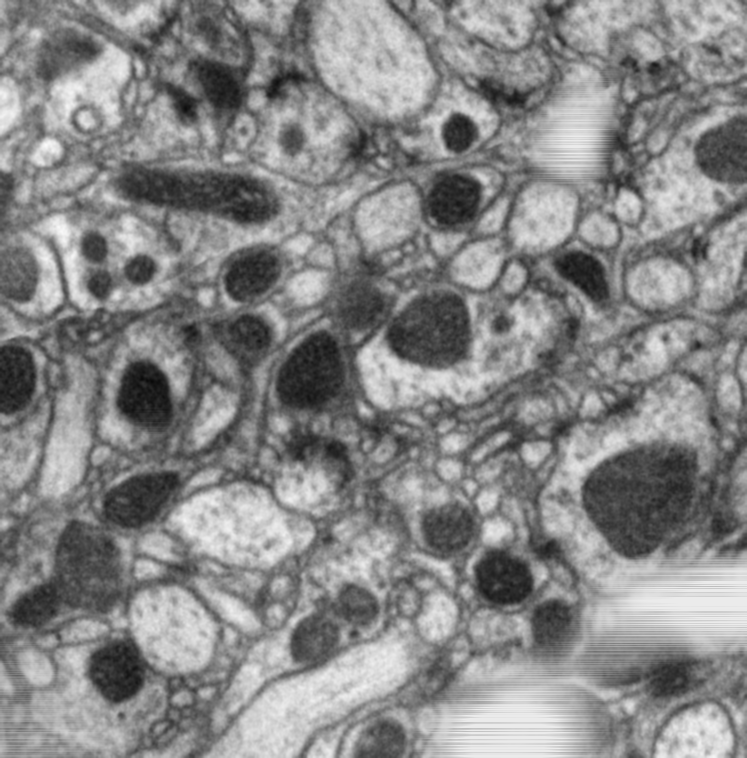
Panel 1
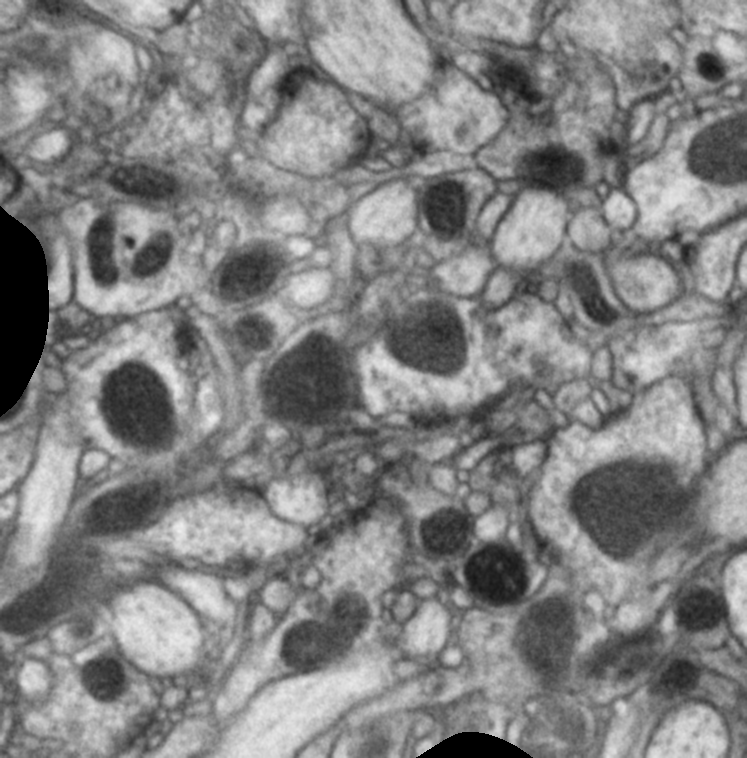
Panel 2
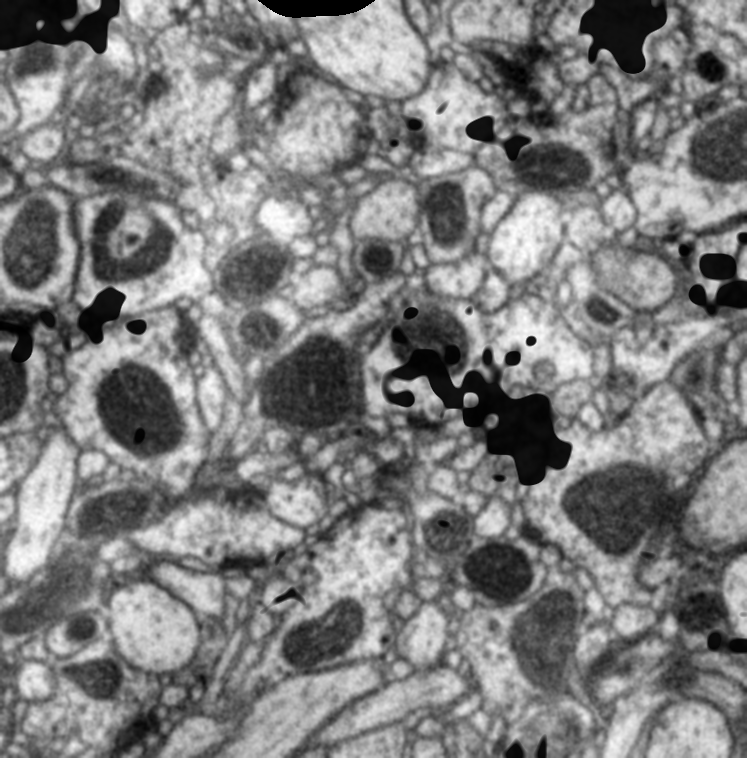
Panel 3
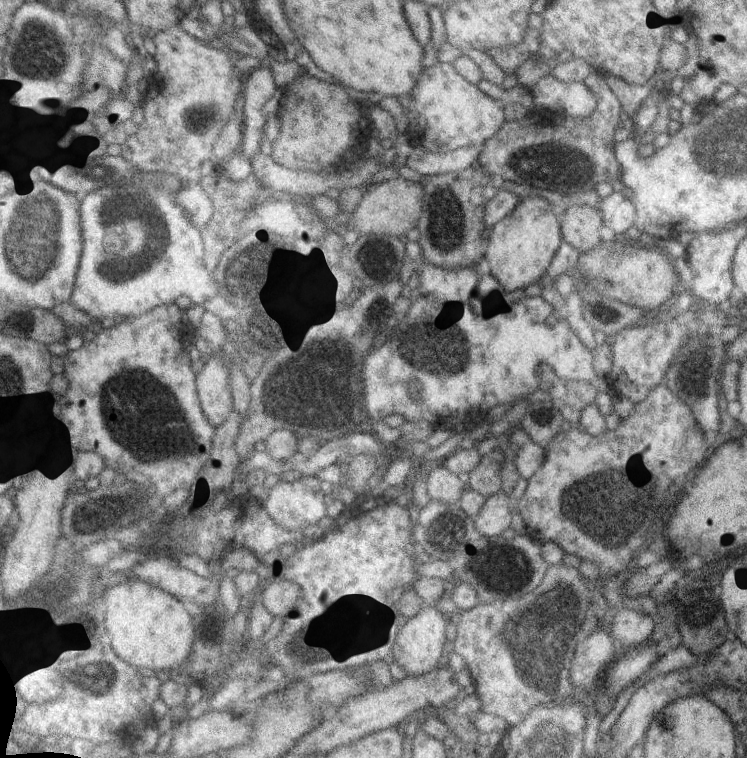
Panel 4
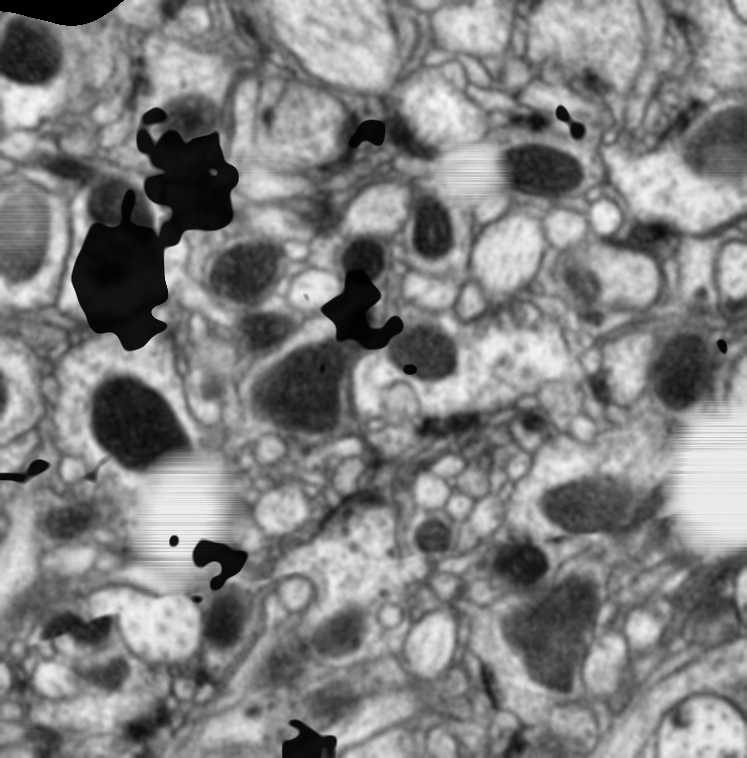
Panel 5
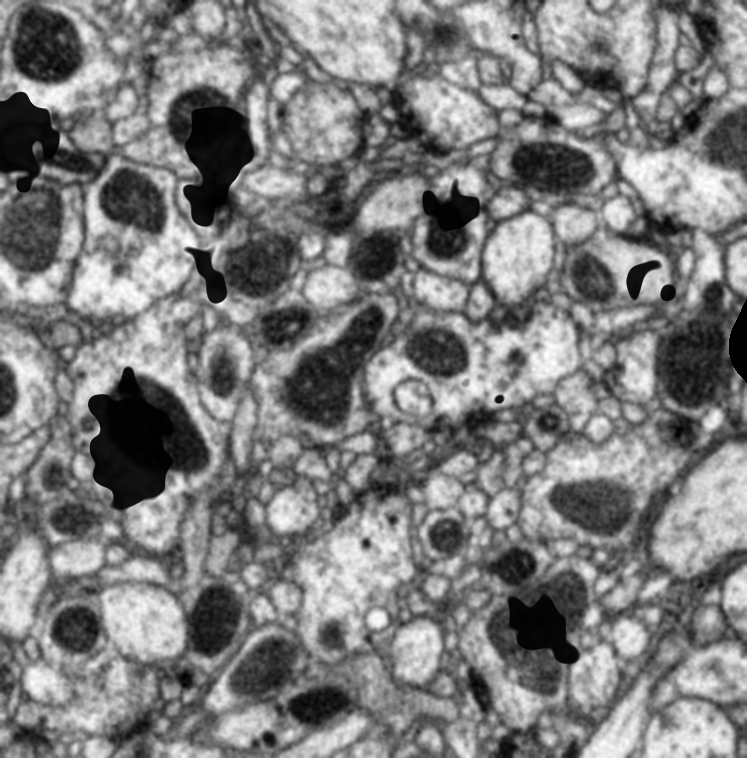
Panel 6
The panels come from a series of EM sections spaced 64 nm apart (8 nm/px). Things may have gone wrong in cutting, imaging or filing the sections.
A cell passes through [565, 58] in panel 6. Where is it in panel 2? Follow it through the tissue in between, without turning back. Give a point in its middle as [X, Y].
[611, 20]

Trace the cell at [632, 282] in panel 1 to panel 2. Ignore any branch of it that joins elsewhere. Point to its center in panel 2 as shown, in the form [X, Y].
[645, 283]

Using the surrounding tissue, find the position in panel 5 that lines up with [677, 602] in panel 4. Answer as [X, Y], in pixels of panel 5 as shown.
[690, 599]

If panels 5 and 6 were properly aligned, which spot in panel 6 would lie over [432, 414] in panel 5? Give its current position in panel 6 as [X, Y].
[445, 411]

